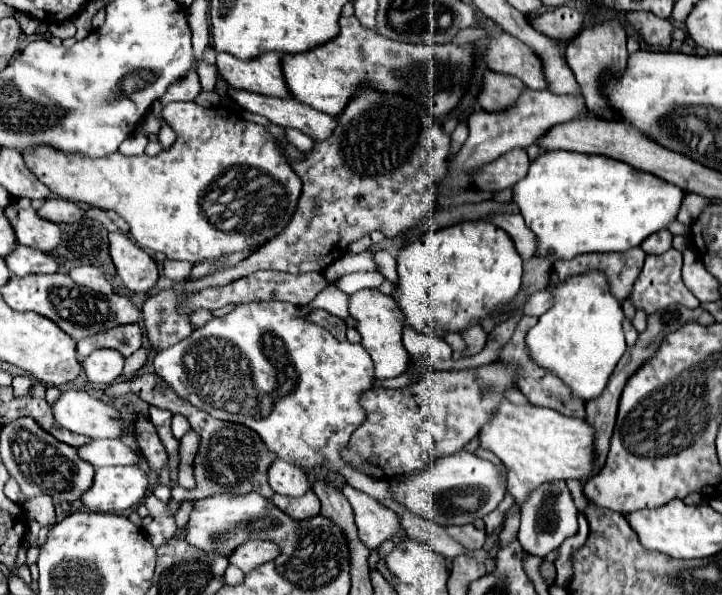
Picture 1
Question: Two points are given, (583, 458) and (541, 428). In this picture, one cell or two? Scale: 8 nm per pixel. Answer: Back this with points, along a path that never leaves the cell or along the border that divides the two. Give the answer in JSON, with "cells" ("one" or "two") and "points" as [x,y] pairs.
{"cells":"one","points":[[559,449]]}

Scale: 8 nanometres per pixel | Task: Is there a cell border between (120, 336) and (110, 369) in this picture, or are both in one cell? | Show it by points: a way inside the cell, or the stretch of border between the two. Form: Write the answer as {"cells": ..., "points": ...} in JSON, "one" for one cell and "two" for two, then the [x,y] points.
{"cells":"two","points":[[81,361],[92,352],[102,348],[116,349],[116,352],[119,352],[126,358]]}

